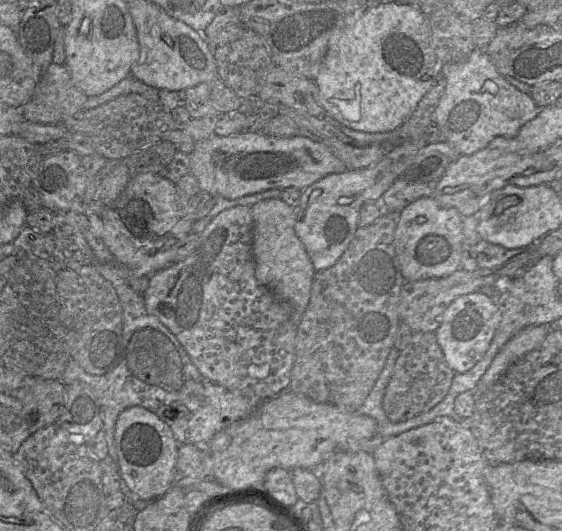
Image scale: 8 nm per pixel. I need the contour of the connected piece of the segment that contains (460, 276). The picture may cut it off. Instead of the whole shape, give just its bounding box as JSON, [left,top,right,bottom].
[399,243,539,333]

